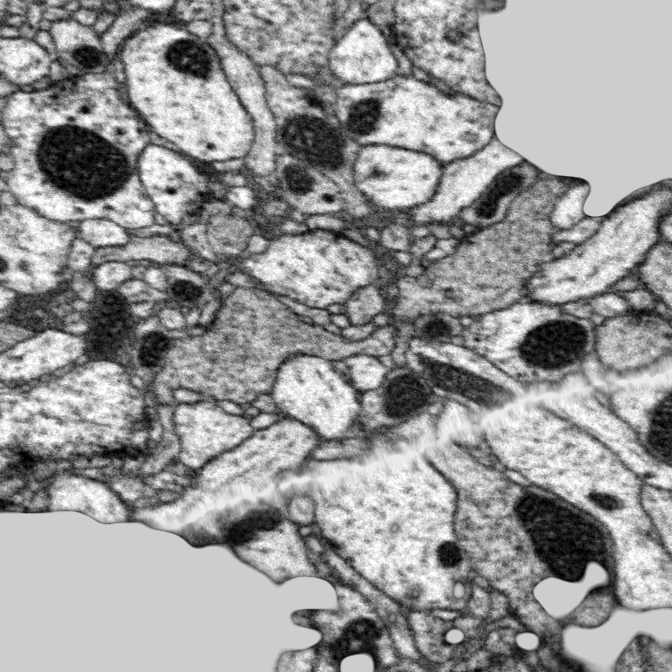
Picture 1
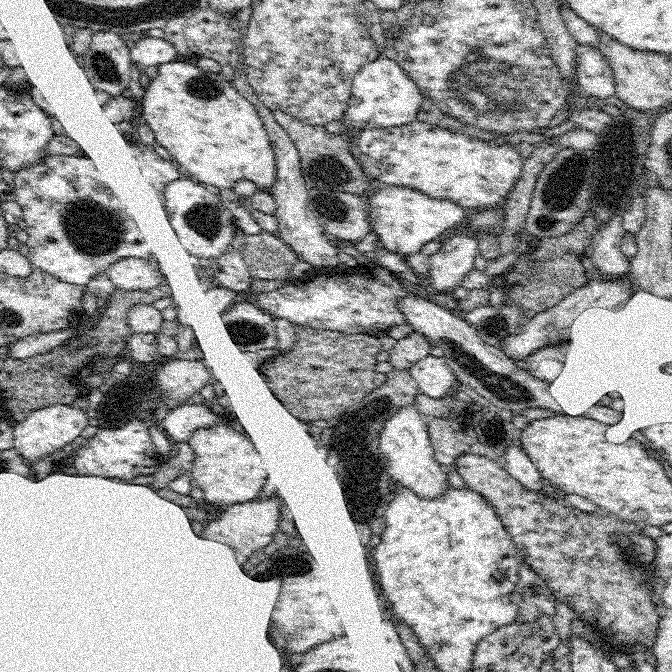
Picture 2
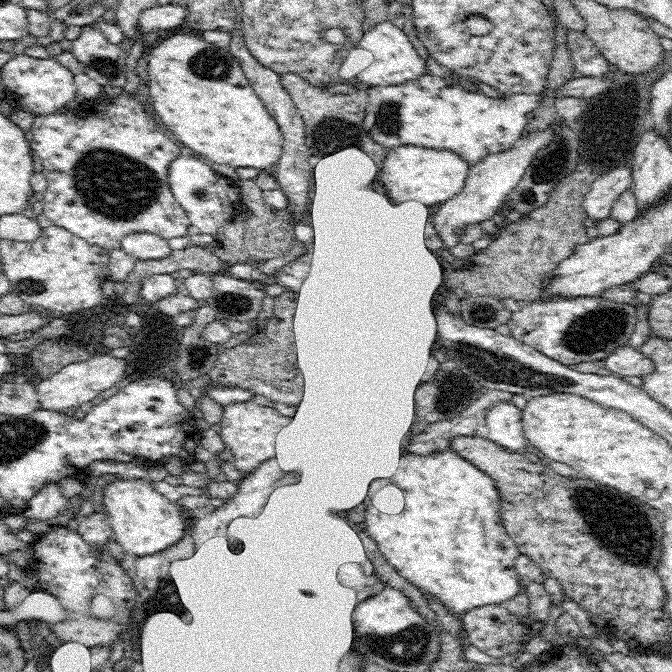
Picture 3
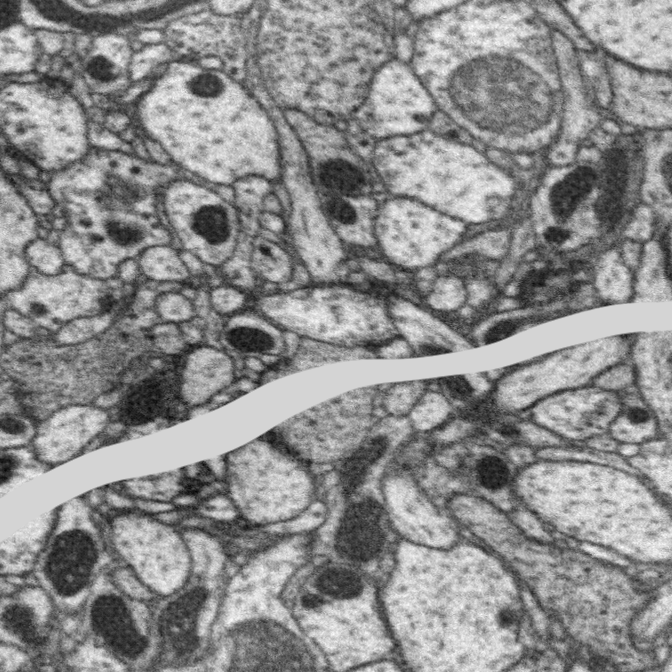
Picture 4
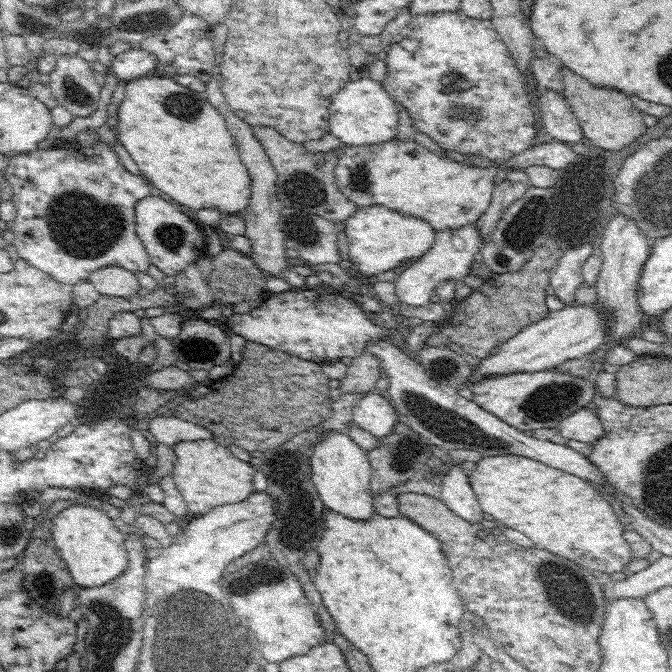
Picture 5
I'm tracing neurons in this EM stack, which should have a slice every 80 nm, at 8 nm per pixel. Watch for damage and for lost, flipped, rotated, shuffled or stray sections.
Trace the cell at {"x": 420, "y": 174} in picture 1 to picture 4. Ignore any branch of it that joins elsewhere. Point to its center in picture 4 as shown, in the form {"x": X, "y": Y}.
{"x": 411, "y": 235}

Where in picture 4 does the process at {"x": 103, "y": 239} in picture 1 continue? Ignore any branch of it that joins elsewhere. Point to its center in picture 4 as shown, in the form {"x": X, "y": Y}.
{"x": 161, "y": 264}

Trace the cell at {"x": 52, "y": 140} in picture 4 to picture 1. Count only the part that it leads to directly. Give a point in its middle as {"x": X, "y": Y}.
{"x": 21, "y": 62}

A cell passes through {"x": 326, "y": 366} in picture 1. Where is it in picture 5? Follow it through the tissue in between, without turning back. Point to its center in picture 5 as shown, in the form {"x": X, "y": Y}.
{"x": 340, "y": 469}

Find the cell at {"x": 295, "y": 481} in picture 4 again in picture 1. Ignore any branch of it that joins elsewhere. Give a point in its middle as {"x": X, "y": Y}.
{"x": 205, "y": 429}

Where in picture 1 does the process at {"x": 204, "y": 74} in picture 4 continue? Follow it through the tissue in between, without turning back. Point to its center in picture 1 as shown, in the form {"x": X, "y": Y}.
{"x": 174, "y": 80}

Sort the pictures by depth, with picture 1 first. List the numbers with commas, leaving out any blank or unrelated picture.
1, 3, 5, 2, 4

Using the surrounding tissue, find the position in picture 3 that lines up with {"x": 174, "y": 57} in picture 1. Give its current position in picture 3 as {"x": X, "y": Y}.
{"x": 200, "y": 68}

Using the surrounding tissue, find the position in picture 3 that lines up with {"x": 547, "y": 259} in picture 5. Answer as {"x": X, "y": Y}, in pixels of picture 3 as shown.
{"x": 578, "y": 192}

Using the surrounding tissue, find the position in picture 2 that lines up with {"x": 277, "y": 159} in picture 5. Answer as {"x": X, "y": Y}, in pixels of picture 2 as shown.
{"x": 302, "y": 140}

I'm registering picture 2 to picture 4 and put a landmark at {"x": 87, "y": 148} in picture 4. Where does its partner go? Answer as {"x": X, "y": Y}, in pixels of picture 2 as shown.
{"x": 53, "y": 156}

